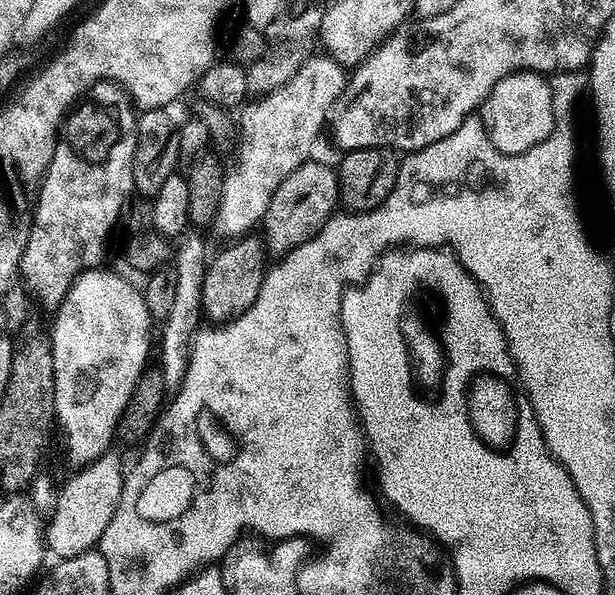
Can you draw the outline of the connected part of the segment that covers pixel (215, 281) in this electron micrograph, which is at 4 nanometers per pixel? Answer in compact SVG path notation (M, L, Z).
M242 236L231 242L231 246L209 259L202 285L202 312L214 324L232 322L252 308L268 269L268 251L261 237Z

